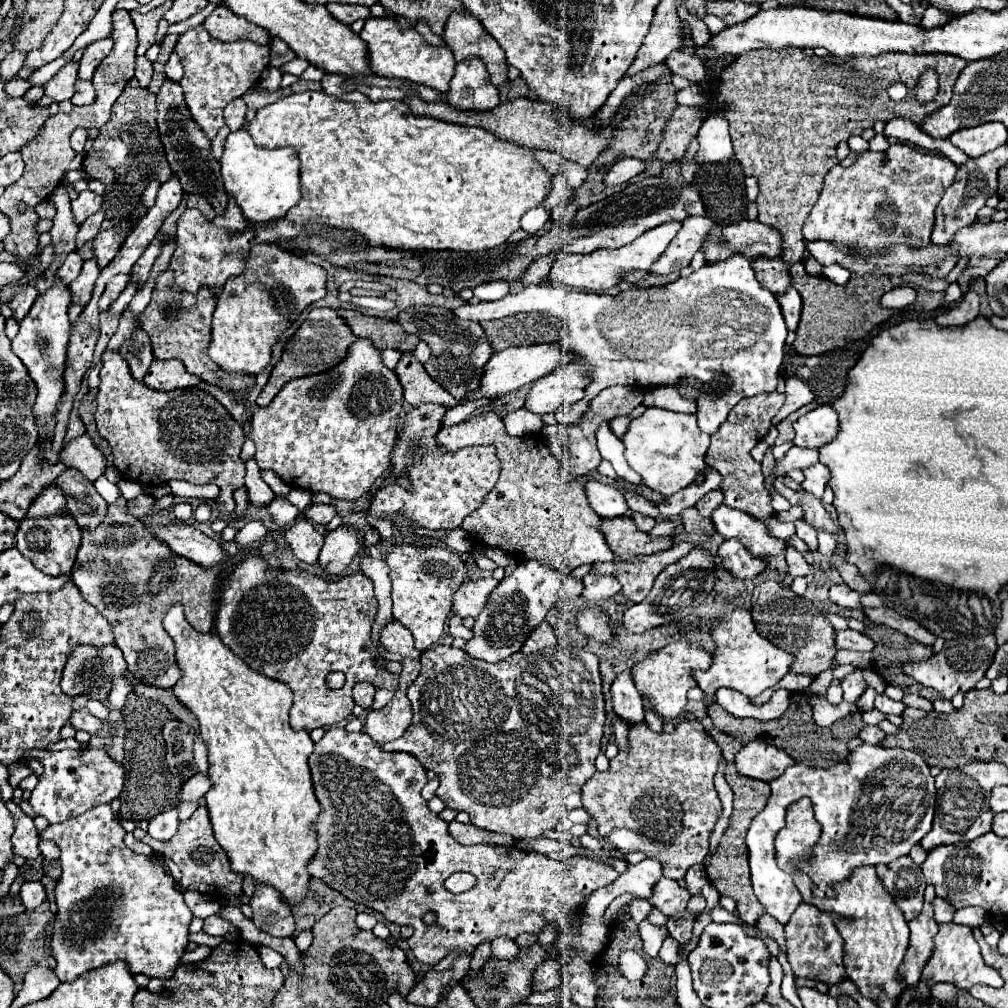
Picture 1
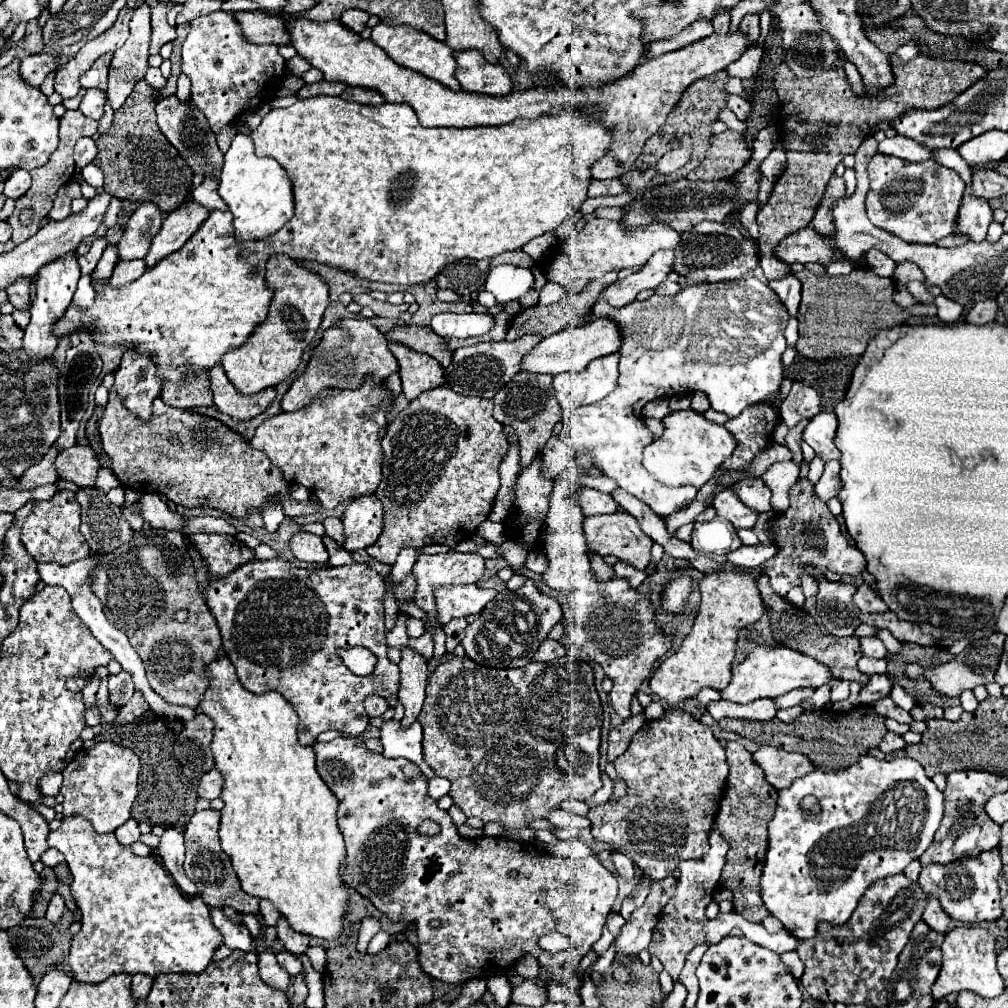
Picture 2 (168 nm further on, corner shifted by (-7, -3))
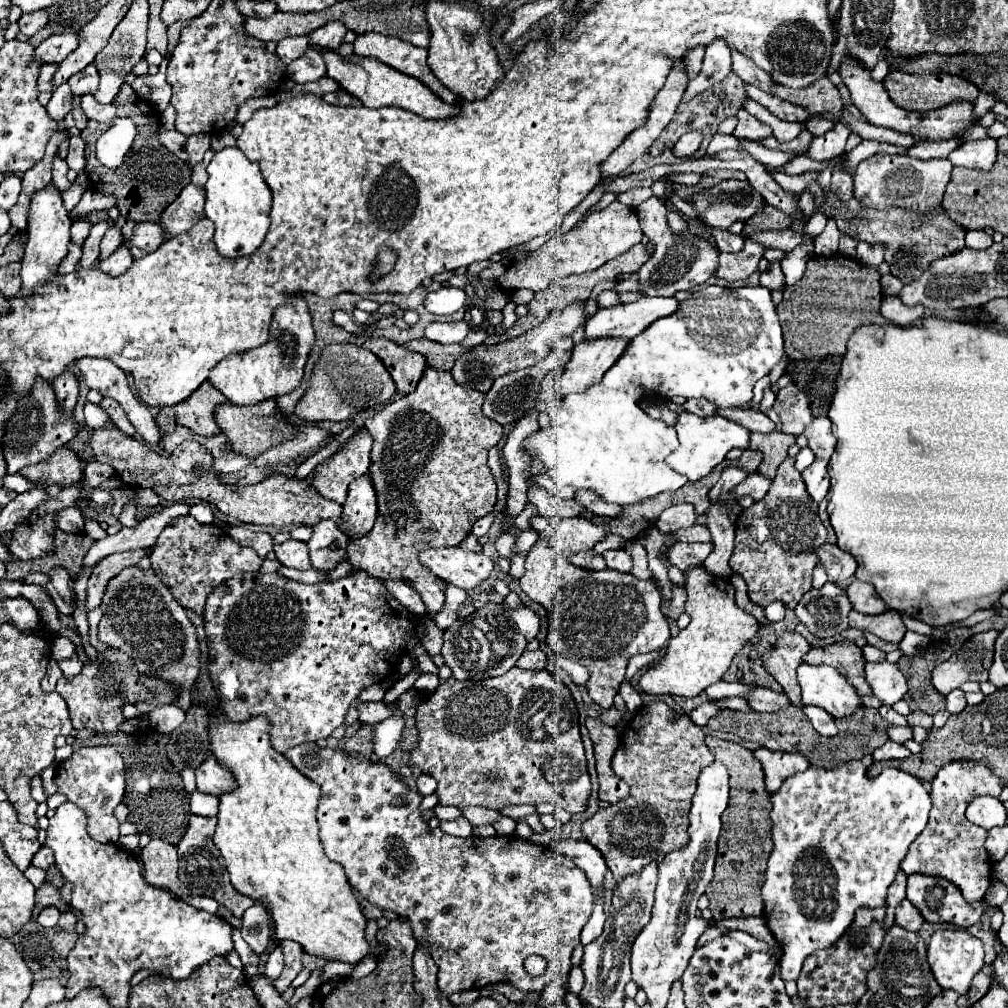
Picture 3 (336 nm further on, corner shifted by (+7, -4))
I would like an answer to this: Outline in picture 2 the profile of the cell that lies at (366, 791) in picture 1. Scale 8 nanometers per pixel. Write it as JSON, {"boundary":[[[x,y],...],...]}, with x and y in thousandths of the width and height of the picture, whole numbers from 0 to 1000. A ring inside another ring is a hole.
{"boundary":[[[337,730],[329,736],[313,736],[313,762],[325,782],[337,794],[335,819],[343,837],[341,875],[365,891],[379,907],[391,915],[411,915],[415,921],[415,952],[419,962],[442,976],[458,976],[468,970],[500,966],[520,946],[526,946],[546,966],[548,972],[571,972],[575,952],[595,931],[601,907],[613,887],[611,869],[593,855],[591,849],[567,853],[552,851],[540,841],[526,835],[512,835],[500,829],[482,829],[474,833],[458,831],[444,810],[425,790],[425,774],[417,762],[401,752],[385,754],[367,746],[359,732]],[[421,812],[437,819],[433,829],[417,829],[415,819]],[[427,913],[437,913],[437,921],[429,921]],[[542,925],[556,925],[567,933],[565,942],[542,944],[534,938],[534,931]]]}

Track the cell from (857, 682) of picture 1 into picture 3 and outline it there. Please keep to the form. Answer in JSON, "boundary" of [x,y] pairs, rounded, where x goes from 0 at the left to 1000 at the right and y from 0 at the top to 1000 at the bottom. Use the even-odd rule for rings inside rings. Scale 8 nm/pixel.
{"boundary":[[[875,656],[875,658],[859,658],[859,676],[865,682],[865,688],[877,697],[885,699],[895,693],[901,686],[899,672],[891,664],[891,660]]]}

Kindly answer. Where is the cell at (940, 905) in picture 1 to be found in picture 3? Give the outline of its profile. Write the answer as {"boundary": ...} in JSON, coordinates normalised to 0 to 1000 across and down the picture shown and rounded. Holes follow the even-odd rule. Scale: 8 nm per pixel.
{"boundary":[[[897,892],[889,900],[889,916],[901,924],[913,924],[917,910],[911,906],[911,902],[907,902],[907,898],[901,892]]]}

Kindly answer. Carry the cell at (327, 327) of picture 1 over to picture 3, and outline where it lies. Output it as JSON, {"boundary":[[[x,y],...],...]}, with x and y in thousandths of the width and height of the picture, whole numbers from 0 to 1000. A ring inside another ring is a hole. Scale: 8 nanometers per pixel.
{"boundary":[[[329,340],[317,350],[308,382],[292,404],[292,414],[300,418],[345,418],[365,404],[379,402],[393,390],[393,382],[379,358],[353,340]]]}

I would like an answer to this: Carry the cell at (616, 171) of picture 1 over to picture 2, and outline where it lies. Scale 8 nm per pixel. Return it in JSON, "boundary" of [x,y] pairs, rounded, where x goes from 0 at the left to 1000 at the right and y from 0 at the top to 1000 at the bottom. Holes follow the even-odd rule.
{"boundary":[[[669,147],[665,153],[655,157],[651,167],[653,167],[655,173],[665,173],[665,171],[677,167],[685,159],[685,155],[687,155],[687,149],[683,149],[683,147]]]}

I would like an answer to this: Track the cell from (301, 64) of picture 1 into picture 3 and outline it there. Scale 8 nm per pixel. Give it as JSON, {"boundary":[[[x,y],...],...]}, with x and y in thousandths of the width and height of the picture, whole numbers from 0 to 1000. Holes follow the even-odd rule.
{"boundary":[[[284,37],[276,43],[276,49],[274,49],[274,55],[278,57],[280,63],[288,63],[296,57],[300,57],[306,49],[306,37]]]}

